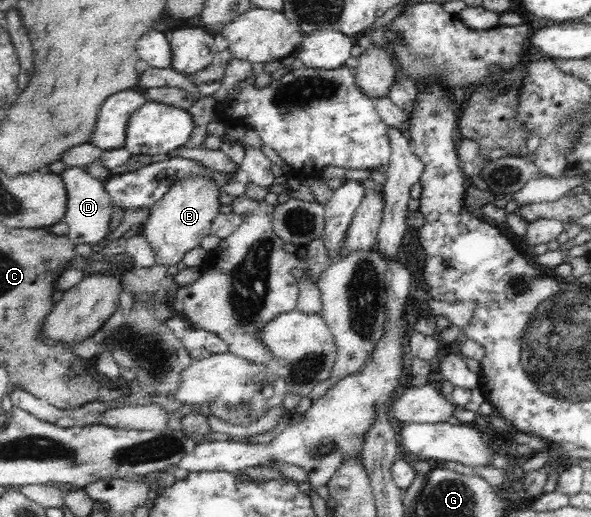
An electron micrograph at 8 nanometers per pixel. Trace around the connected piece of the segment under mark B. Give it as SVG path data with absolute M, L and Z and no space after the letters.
M182 179L176 183L150 210L150 217L141 234L154 252L157 264L164 267L181 262L187 251L211 235L211 224L220 214L220 186L210 179Z

